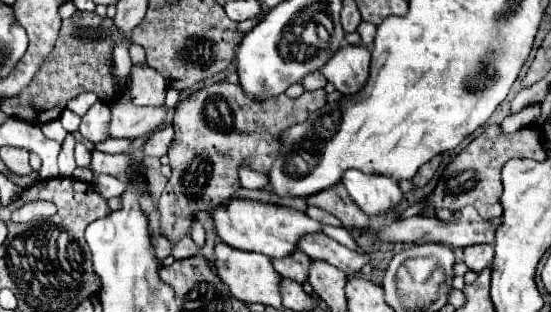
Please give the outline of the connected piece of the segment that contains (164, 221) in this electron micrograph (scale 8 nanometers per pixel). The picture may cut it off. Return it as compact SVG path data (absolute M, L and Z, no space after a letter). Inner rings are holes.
M230 83L206 85L198 91L194 91L192 95L188 95L184 101L180 101L174 111L174 121L172 121L176 133L174 133L174 139L168 149L172 177L168 179L168 185L164 187L164 193L158 201L162 235L168 237L172 243L176 243L190 233L190 225L200 211L210 213L218 205L228 203L234 197L234 193L240 189L240 179L238 179L240 167L248 165L252 171L268 173L274 159L278 157L278 149L280 149L278 133L282 129L288 129L296 123L306 121L310 111L322 109L324 103L326 103L324 89L314 91L314 93L306 91L298 99L278 95L278 97L270 97L270 101L252 101L242 93L240 85L230 85Z

